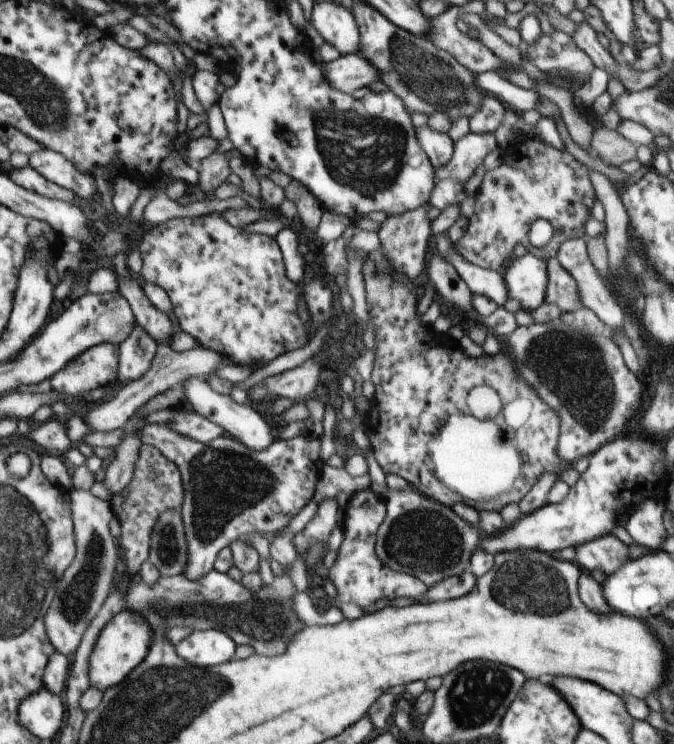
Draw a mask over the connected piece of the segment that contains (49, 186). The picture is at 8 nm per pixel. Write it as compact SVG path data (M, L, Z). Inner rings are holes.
M31 165L24 169L15 169L11 174L11 178L19 186L39 193L44 197L51 197L52 199L59 199L67 201L68 203L73 203L74 200L76 200L76 192L67 190L58 184L52 183Z

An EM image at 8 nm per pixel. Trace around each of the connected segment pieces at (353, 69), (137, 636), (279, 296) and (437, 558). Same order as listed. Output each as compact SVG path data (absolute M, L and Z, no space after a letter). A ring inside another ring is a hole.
M358 54L342 55L331 62L323 61L321 72L330 87L346 95L381 80L377 71Z
M126 609L120 612L106 626L98 640L94 655L90 660L90 677L93 688L106 694L114 686L121 685L134 670L141 666L152 650L156 632L140 614Z
M224 214L170 220L156 226L142 239L141 253L146 260L144 282L158 284L172 294L181 328L192 334L202 347L216 350L238 365L274 362L278 356L304 347L317 328L332 316L332 292L322 280L312 280L302 289L286 276L286 262L278 240L266 234L248 234L235 228ZM302 296L311 320L304 325L297 314L297 299Z
M388 488L388 496L384 498L387 514L379 525L376 534L375 552L378 559L398 573L405 573L418 580L422 580L426 586L436 584L442 578L452 577L454 574L462 574L468 570L471 556L479 546L481 537L476 525L463 520L447 505L442 505L436 500L430 499L416 490L391 490Z

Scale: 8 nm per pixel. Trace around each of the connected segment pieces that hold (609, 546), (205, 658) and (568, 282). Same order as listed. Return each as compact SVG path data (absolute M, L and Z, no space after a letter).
M609 533L574 547L576 556L573 563L580 571L601 569L606 575L610 575L632 560L629 558L627 546Z
M209 629L194 631L176 646L184 661L195 666L212 667L227 664L236 658L239 645L225 631Z
M557 258L546 260L548 289L545 291L545 304L556 305L563 313L578 311L584 306L579 296L576 280L560 265Z

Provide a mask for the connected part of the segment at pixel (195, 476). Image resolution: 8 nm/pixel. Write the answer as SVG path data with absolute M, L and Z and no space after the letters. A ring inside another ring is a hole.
M148 424L139 432L144 445L153 445L172 460L182 472L185 483L185 504L183 520L187 529L190 546L190 563L187 576L194 581L215 571L220 554L231 548L234 542L246 538L248 534L274 532L286 528L290 521L314 496L316 472L320 464L320 436L309 433L296 436L288 442L276 440L270 448L256 451L249 448L240 439L229 434L205 444L173 430L167 424Z

